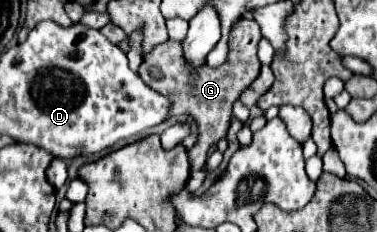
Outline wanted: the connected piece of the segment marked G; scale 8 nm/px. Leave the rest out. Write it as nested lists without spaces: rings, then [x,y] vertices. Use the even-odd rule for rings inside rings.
[[[242,18],[232,28],[230,52],[228,52],[226,64],[222,64],[218,68],[204,66],[202,70],[198,70],[194,74],[188,74],[188,70],[182,62],[180,42],[174,42],[174,40],[168,40],[168,42],[156,46],[144,58],[144,62],[140,66],[140,78],[146,82],[146,86],[150,86],[152,90],[158,90],[162,96],[170,98],[172,108],[170,108],[168,116],[190,114],[198,126],[198,140],[194,144],[194,148],[188,150],[188,160],[190,160],[192,170],[204,168],[206,158],[208,158],[208,148],[212,144],[216,144],[222,136],[226,136],[226,130],[232,120],[232,104],[238,100],[240,92],[246,90],[250,86],[250,82],[260,74],[262,64],[256,56],[260,38],[262,38],[260,26],[250,18]]]

